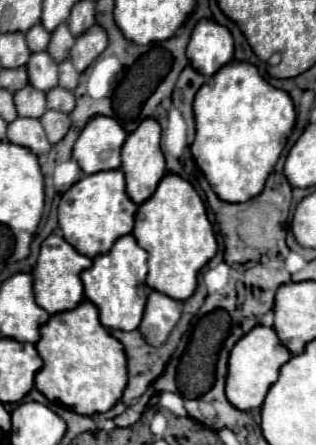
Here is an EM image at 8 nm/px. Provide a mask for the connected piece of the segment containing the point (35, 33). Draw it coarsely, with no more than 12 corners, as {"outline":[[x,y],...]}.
{"outline":[[37,23],[27,33],[31,51],[45,51],[51,33]]}

